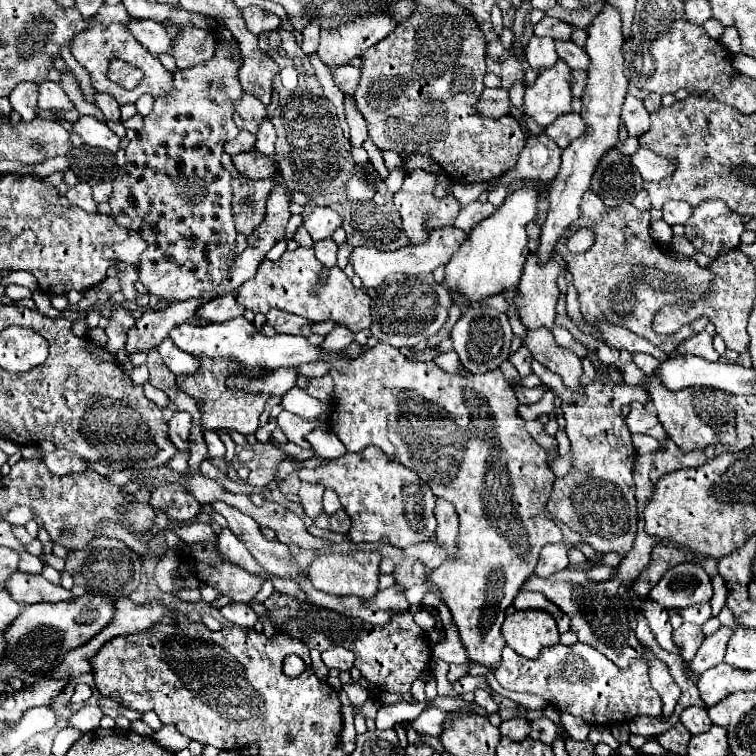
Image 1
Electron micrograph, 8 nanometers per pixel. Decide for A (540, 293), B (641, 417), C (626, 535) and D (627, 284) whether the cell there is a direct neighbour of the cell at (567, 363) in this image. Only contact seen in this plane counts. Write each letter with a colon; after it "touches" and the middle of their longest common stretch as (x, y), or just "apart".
A: touches (539, 328)
B: apart
C: touches (559, 375)
D: apart

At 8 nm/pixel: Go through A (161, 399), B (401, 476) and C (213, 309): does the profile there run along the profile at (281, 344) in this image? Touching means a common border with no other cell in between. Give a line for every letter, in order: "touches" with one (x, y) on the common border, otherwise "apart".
A: apart
B: touches (400, 464)
C: touches (228, 320)

